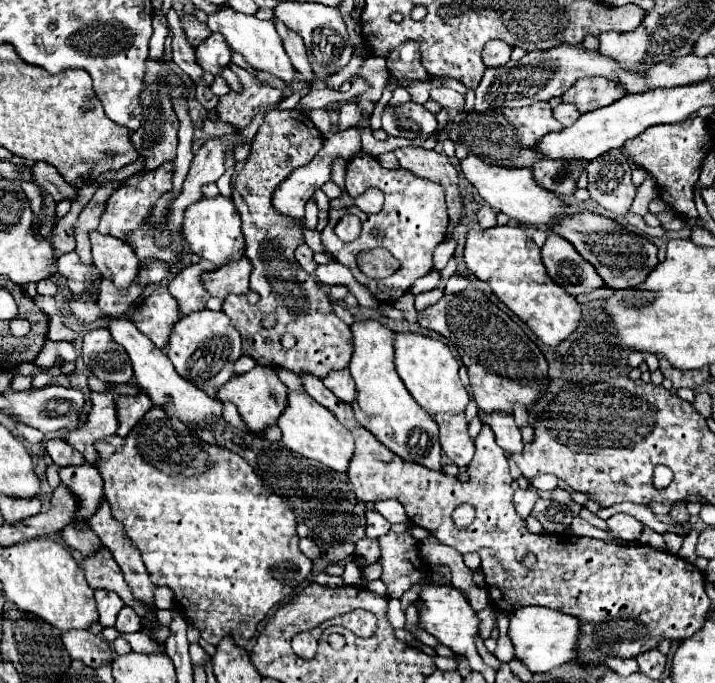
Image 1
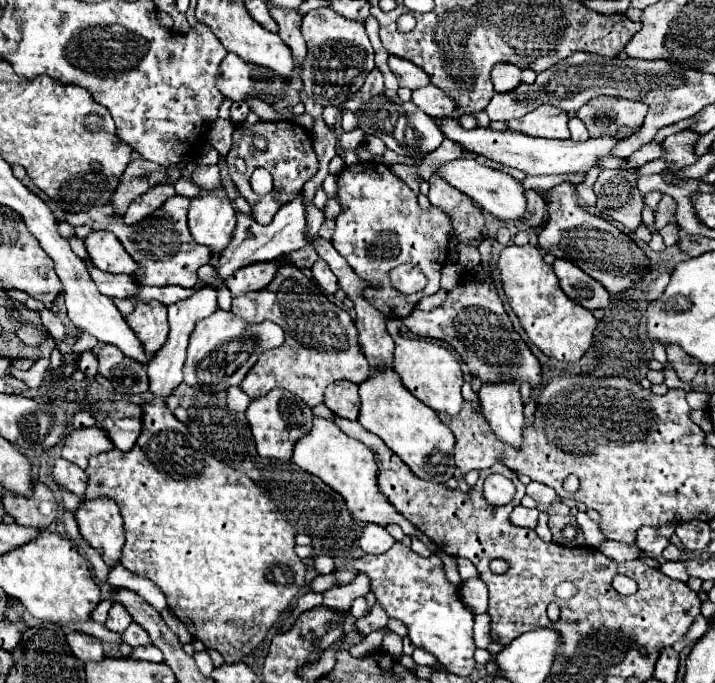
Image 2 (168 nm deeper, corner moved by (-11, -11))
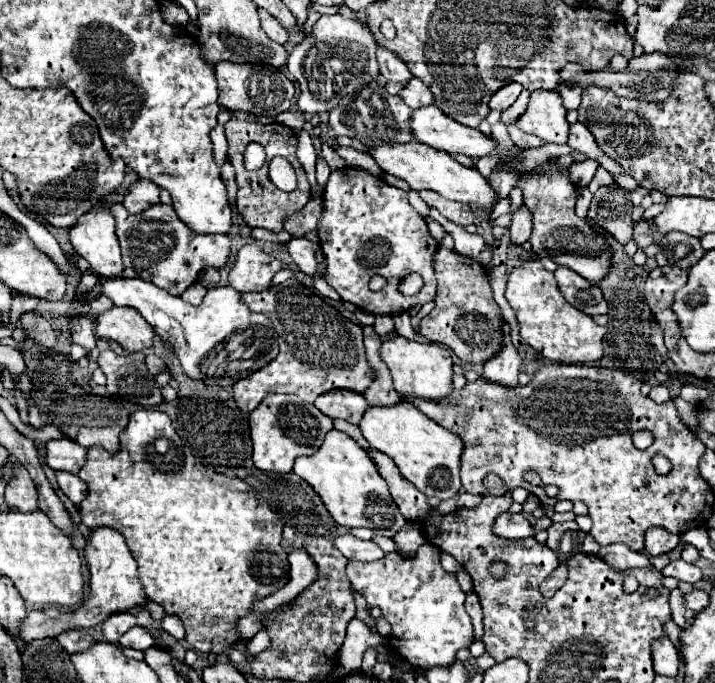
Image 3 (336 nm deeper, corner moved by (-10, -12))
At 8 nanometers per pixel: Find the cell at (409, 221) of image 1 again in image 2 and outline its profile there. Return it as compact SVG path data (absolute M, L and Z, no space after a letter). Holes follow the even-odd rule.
M365 161L365 163L357 163L357 165L349 165L343 167L341 173L337 175L337 201L341 205L341 213L335 219L335 233L331 237L333 247L337 249L337 253L349 263L349 267L359 273L359 279L363 281L371 281L377 279L381 283L379 289L365 289L363 297L377 309L381 311L385 317L407 317L415 305L429 295L435 295L441 287L439 287L439 277L441 277L441 269L447 261L447 253L449 253L449 231L451 221L447 219L447 215L437 209L437 207L429 207L429 209L421 209L417 203L417 195L401 181L397 179L389 167L385 167L383 163L375 163L375 161ZM401 263L411 263L415 267L419 267L425 277L427 277L427 287L423 291L419 291L417 295L403 295L397 289L393 289L391 281L389 281L389 271L395 269Z

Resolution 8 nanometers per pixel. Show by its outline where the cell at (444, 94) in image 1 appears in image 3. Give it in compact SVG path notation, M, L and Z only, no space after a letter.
M418 78L410 80L410 84L404 86L404 90L400 92L400 96L414 110L434 104L434 96L432 96L430 88L426 84L422 84L422 80L418 80Z

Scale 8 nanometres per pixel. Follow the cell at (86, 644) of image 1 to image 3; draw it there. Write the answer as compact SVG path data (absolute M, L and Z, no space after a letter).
M66 630L56 638L62 644L62 648L66 648L66 652L70 652L70 654L84 652L96 644L96 640L86 630Z

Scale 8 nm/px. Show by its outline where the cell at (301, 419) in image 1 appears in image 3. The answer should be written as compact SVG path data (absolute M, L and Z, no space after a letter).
M330 430L322 446L312 456L298 456L294 472L320 494L332 518L346 528L372 528L378 534L392 538L406 526L406 518L398 512L386 480L378 474L366 450L340 430Z

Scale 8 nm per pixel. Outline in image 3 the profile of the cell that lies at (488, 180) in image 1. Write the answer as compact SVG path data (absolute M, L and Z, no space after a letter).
M410 142L410 144L386 144L370 150L370 156L380 164L380 168L388 174L394 174L410 184L410 188L416 190L434 190L440 196L448 200L456 200L462 204L476 206L480 210L492 210L498 202L496 190L490 186L490 182L476 170L462 166L456 162L450 154L430 148L422 142Z

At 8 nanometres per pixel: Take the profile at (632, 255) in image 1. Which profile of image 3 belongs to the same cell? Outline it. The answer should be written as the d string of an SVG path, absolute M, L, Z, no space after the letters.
M544 164L538 168L538 172L540 170L544 170L544 174L536 174L528 180L518 182L518 186L522 186L524 192L524 204L530 206L534 216L534 230L530 236L534 254L538 258L546 256L554 260L558 266L568 266L594 284L602 282L612 268L612 252L606 242L606 236L596 232L586 218L576 216L576 186L570 182L566 168L550 170L548 164Z

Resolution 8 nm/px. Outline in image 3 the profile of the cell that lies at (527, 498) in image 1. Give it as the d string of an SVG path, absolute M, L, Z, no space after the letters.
M504 512L498 516L498 520L494 522L494 534L502 536L502 538L528 538L534 536L534 528L528 522L528 518L524 514L512 514L512 512Z

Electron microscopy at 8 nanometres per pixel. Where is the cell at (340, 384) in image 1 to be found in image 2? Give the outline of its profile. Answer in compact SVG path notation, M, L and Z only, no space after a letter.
M337 381L331 383L325 391L323 403L331 409L331 413L355 421L359 415L359 393L357 385L349 381Z

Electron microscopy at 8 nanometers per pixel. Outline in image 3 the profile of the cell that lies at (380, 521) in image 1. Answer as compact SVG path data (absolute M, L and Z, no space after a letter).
M352 534L338 536L334 540L334 546L348 558L348 560L360 560L360 562L374 562L384 556L382 548L372 540L360 540Z

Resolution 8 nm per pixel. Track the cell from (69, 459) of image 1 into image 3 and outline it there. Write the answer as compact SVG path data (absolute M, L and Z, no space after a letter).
M58 470L58 472L56 472L56 480L58 480L60 490L62 490L74 504L80 504L80 502L84 500L84 496L86 496L86 482L82 482L76 474Z

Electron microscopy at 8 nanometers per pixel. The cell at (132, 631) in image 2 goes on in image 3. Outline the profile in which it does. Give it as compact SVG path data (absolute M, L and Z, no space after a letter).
M134 626L134 628L130 628L122 638L120 638L120 646L130 646L130 648L134 648L134 650L146 650L146 648L150 648L150 646L154 646L154 638L152 638L152 634L146 630L146 628L142 628L142 626Z

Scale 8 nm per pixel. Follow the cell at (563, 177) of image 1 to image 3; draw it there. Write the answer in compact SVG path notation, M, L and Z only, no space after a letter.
M520 206L514 214L512 214L512 222L510 222L510 238L516 244L524 244L532 234L532 212L528 206Z

